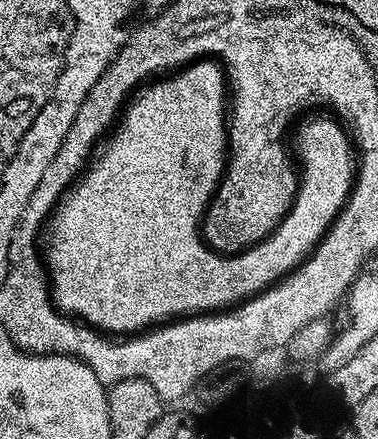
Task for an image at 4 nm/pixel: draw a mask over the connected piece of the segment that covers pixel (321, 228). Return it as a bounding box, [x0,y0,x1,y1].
[44,61,356,333]

